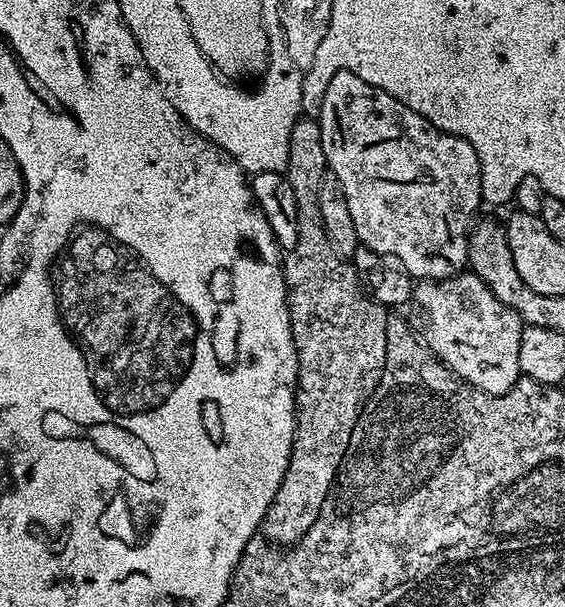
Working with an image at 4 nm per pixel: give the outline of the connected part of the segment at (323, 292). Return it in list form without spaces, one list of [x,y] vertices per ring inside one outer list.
[[[300,117],[293,125],[293,133],[289,133],[289,161],[285,172],[296,193],[299,236],[295,247],[288,250],[282,260],[283,280],[287,286],[287,308],[299,362],[299,382],[295,389],[295,436],[289,465],[265,513],[261,528],[262,538],[272,545],[298,543],[313,525],[313,521],[317,521],[321,505],[335,484],[335,475],[347,452],[349,437],[357,425],[359,414],[367,406],[367,399],[373,393],[385,365],[388,312],[383,305],[373,301],[366,290],[363,292],[364,284],[354,266],[332,249],[319,216],[317,193],[321,177],[326,174],[325,148],[321,145],[318,122],[311,117]]]

